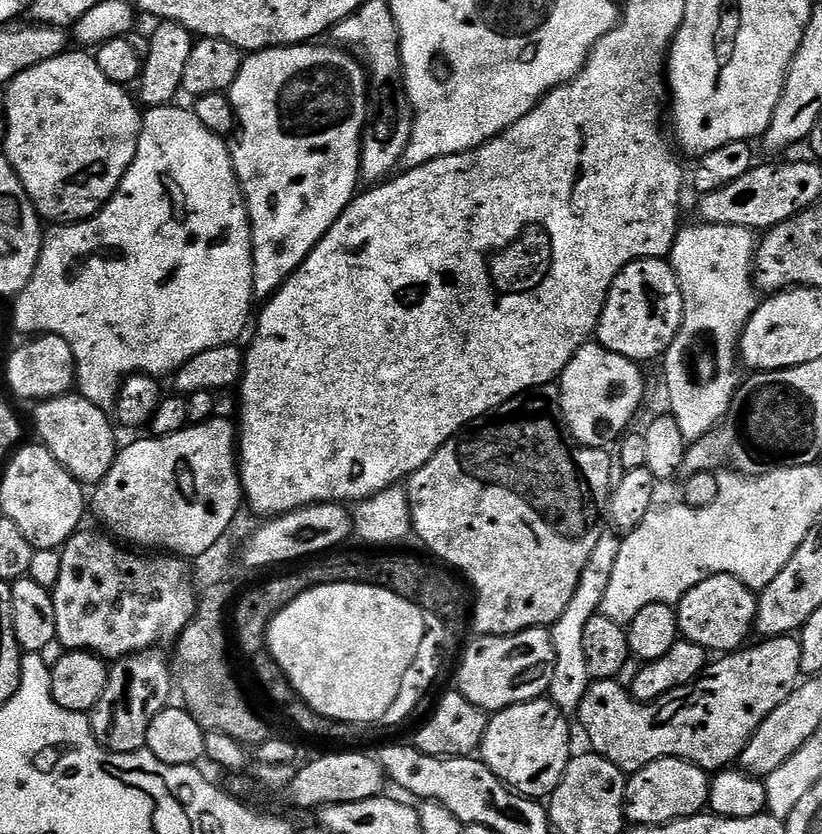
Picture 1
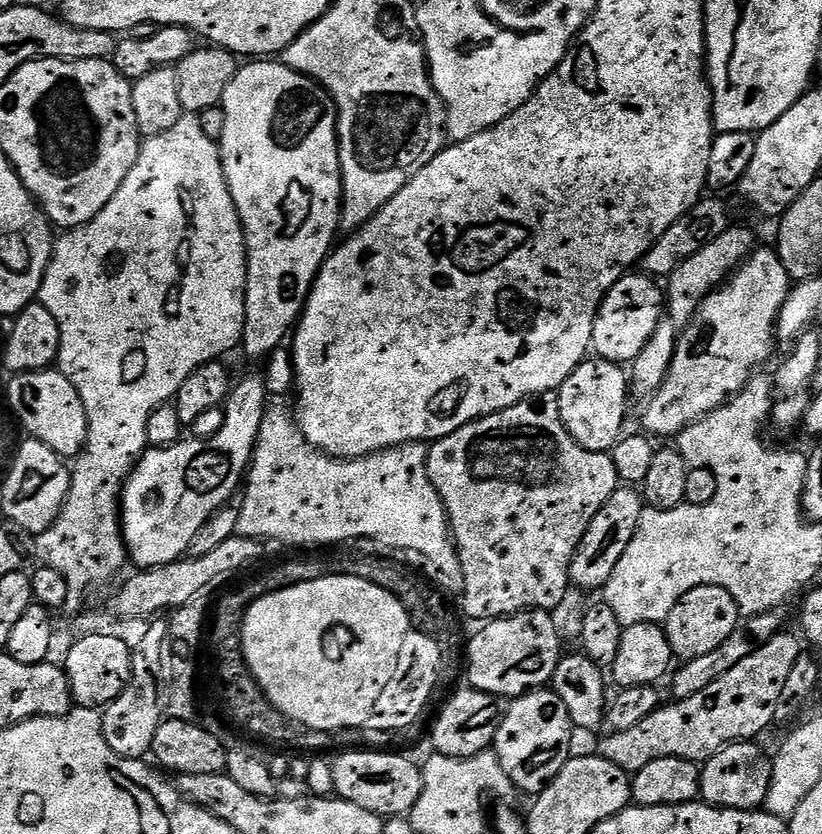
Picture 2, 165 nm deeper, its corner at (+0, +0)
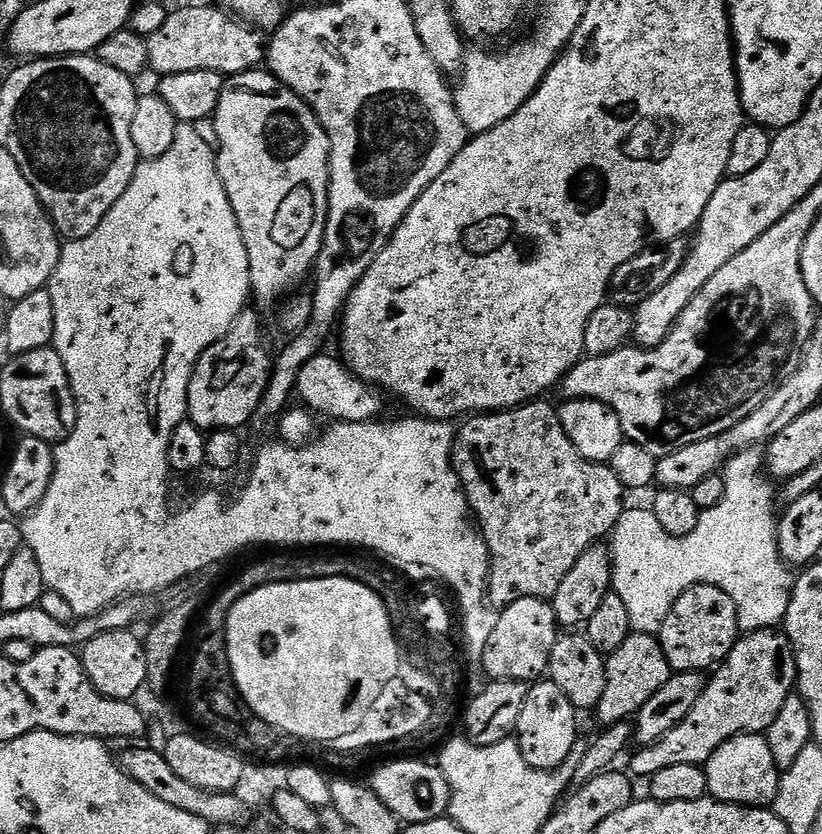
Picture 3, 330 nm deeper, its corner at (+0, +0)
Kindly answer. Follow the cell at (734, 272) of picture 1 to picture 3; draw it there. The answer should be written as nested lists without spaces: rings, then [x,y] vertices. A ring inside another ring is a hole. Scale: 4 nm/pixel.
[[[753,446],[737,452],[725,463],[722,475],[725,493],[721,501],[701,511],[698,526],[690,534],[671,536],[656,524],[647,507],[625,507],[618,518],[610,533],[611,591],[622,598],[633,633],[656,636],[674,602],[695,584],[709,584],[722,590],[722,594],[730,594],[741,633],[783,625],[792,597],[794,572],[781,559],[777,546],[778,516],[772,513],[772,503],[777,503],[778,492],[762,471],[761,449]]]

